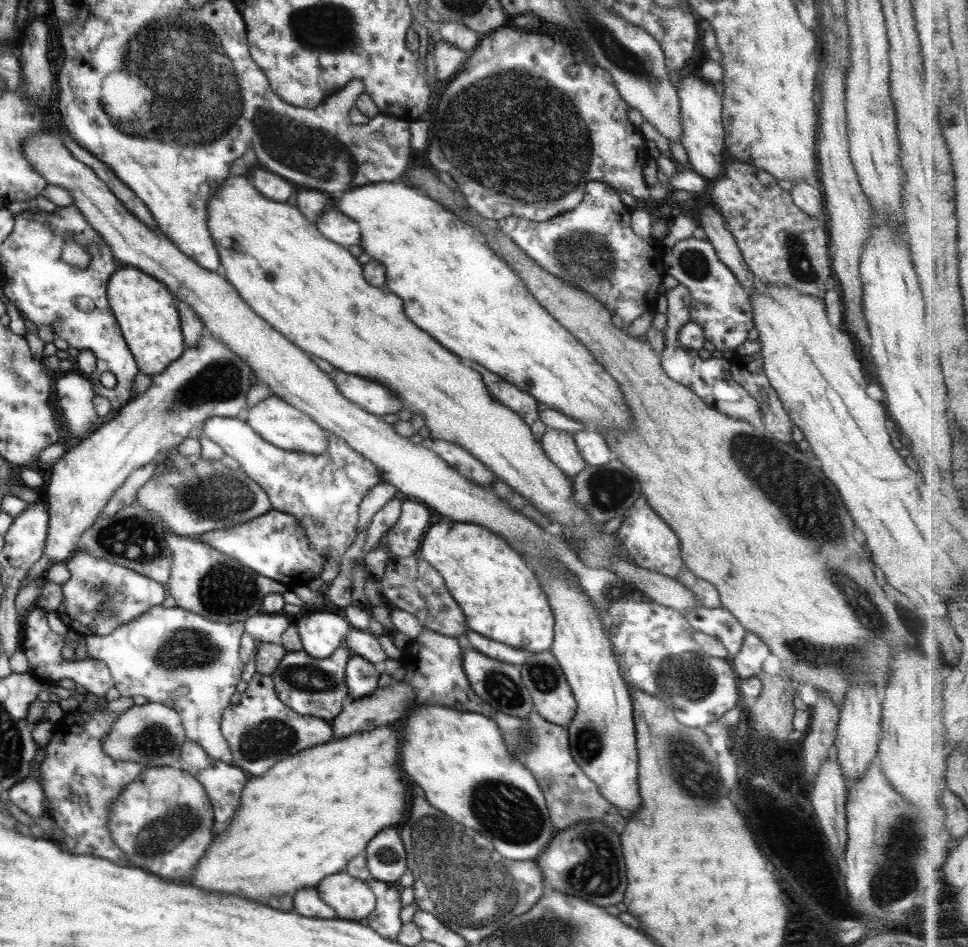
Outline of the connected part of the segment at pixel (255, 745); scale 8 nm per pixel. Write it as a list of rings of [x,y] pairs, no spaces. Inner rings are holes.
[[[255,672],[247,683],[247,689],[240,695],[237,705],[225,707],[219,724],[220,733],[232,754],[231,765],[243,769],[249,776],[259,776],[274,762],[332,740],[330,723],[322,718],[301,716],[285,706],[276,697],[268,675]]]

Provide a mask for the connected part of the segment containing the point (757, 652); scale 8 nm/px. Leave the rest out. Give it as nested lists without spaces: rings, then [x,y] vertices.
[[[746,632],[741,648],[732,660],[732,669],[741,679],[755,677],[761,672],[761,662],[770,654],[768,646],[755,634]]]

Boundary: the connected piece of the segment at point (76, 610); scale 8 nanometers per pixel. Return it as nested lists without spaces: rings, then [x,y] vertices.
[[[77,550],[64,564],[69,579],[61,584],[62,598],[54,612],[69,632],[105,636],[165,600],[165,586],[87,552]]]

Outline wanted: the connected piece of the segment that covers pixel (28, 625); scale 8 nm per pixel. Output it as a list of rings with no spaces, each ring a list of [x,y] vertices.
[[[35,605],[27,612],[23,621],[23,651],[28,660],[27,672],[37,677],[41,682],[57,684],[60,680],[72,680],[82,687],[86,693],[97,697],[104,697],[105,693],[113,687],[110,670],[95,659],[82,659],[73,661],[63,659],[60,650],[63,648],[63,637],[57,635],[47,627],[46,612]]]

